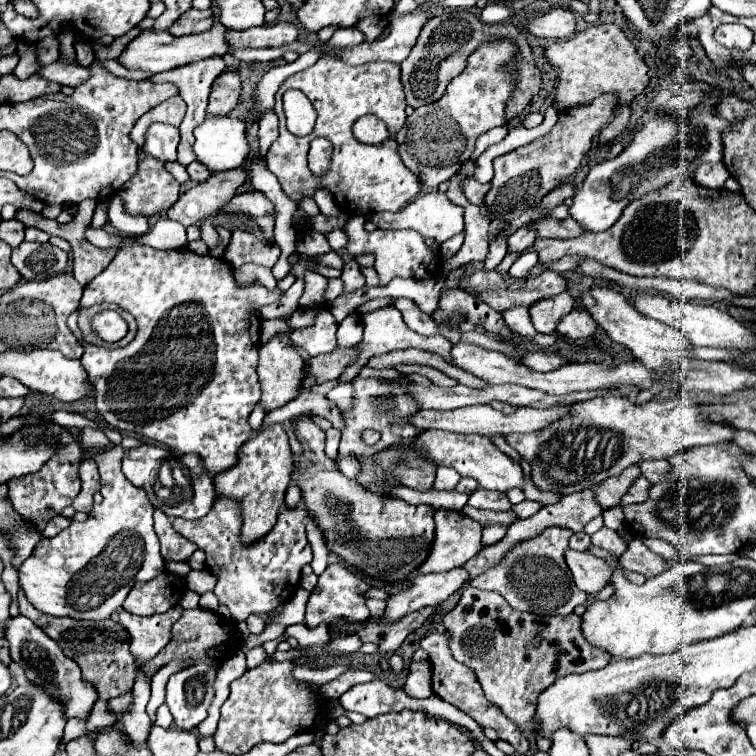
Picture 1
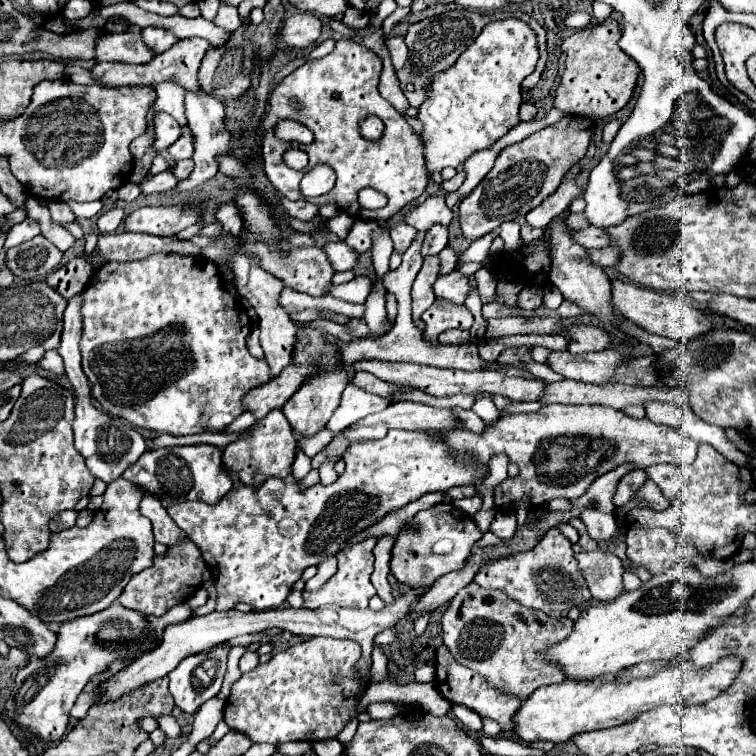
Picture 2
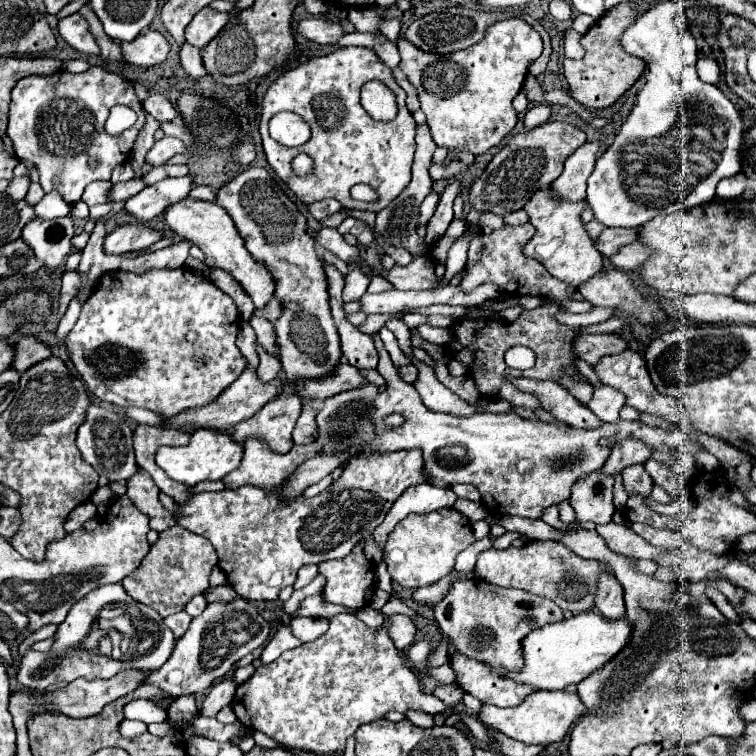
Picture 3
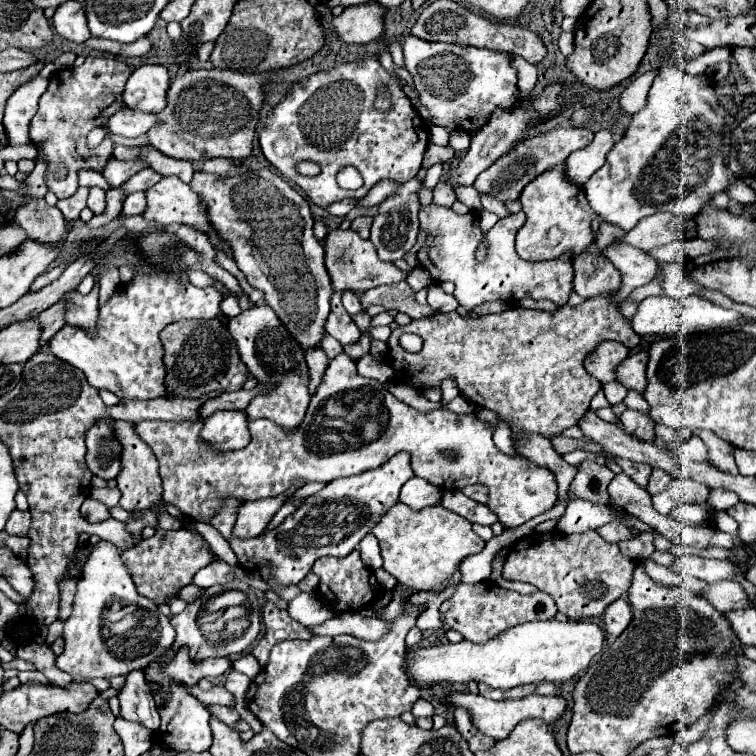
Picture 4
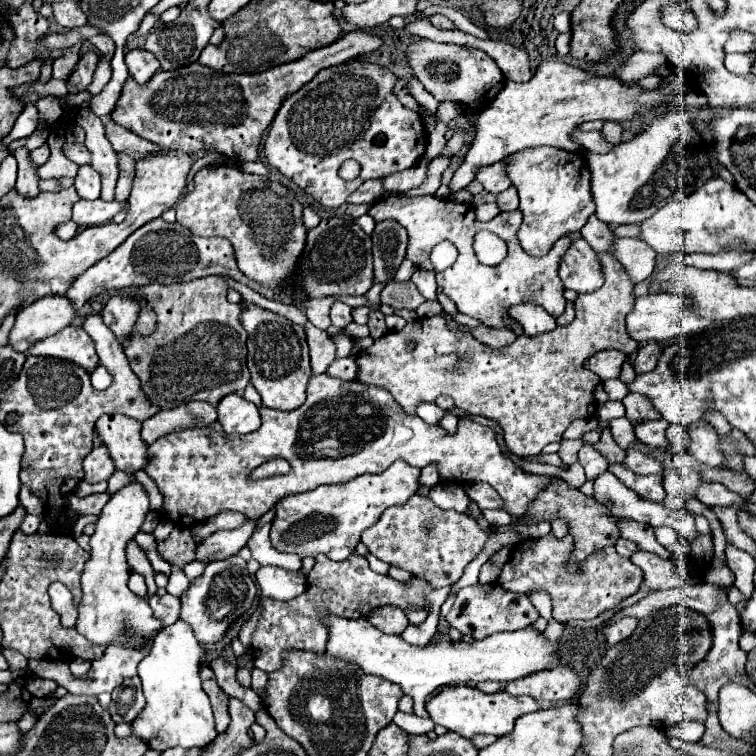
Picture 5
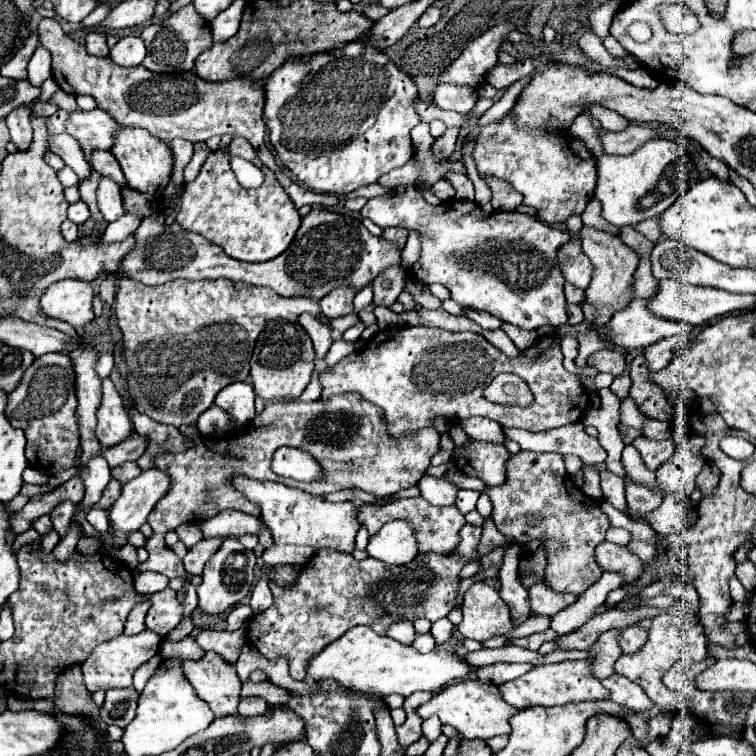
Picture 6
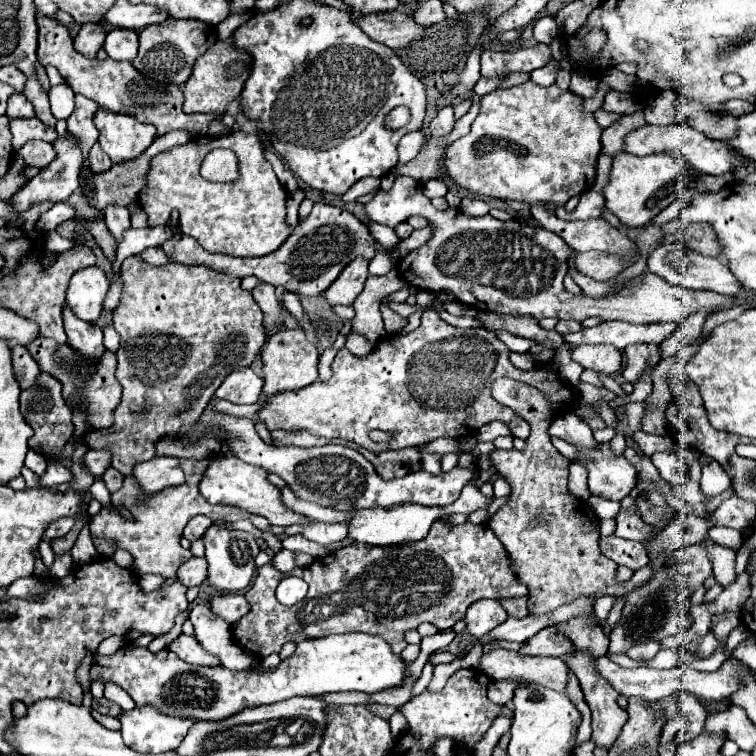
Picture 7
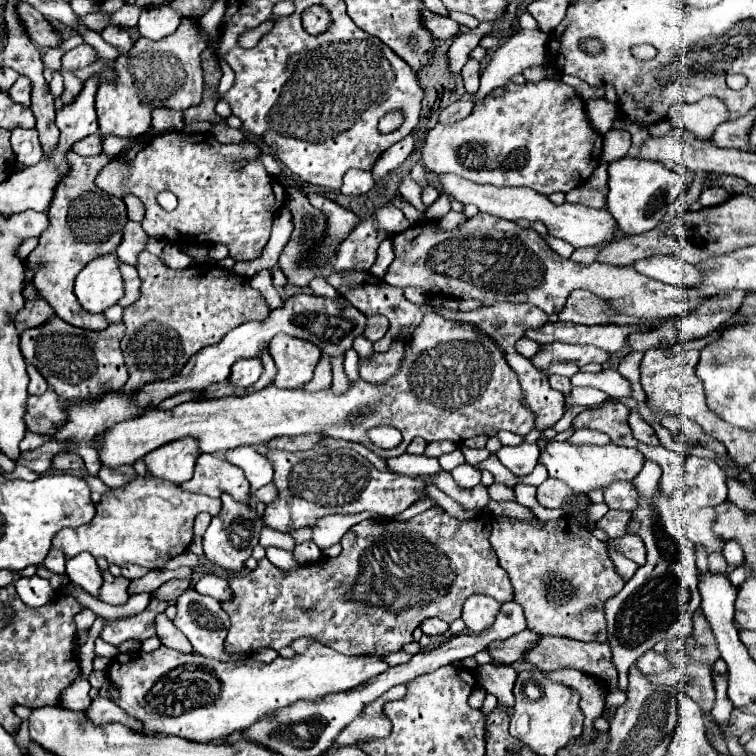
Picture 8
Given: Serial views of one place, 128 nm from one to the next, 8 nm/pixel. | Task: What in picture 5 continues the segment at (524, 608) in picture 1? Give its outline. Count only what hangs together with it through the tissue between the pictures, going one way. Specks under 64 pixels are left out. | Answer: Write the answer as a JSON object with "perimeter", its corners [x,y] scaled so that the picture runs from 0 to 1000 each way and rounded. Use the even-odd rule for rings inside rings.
{"perimeter":[[[728,704],[717,712],[693,712],[690,717],[677,722],[675,741],[667,746],[659,772],[690,786],[709,778],[722,780],[730,788],[730,815],[743,825],[754,820],[783,820],[791,812],[815,804],[825,791],[844,783],[849,772],[847,751],[841,751],[841,746],[836,746],[831,738],[823,738],[812,728],[812,722],[783,730],[783,735],[772,738],[762,754],[751,751],[757,725],[759,714],[754,706],[746,712],[735,712]]]}

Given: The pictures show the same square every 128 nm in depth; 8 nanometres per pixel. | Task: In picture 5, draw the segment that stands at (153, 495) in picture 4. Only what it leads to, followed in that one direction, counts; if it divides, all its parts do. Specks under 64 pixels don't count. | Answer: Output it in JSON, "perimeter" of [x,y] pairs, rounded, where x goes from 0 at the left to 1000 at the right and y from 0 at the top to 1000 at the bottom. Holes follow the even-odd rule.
{"perimeter":[[[140,548],[130,553],[127,571],[132,582],[143,590],[153,622],[177,630],[196,614],[196,587],[185,579],[185,558],[164,548]]]}

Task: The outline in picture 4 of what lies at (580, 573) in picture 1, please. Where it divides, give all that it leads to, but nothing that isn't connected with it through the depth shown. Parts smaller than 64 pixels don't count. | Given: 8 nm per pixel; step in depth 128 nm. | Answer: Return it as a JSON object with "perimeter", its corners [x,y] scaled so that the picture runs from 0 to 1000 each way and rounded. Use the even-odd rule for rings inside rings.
{"perimeter":[[[823,788],[820,794],[812,794],[802,807],[799,807],[799,833],[804,844],[815,844],[820,841],[828,828],[836,820],[836,804],[831,799],[831,794]]]}

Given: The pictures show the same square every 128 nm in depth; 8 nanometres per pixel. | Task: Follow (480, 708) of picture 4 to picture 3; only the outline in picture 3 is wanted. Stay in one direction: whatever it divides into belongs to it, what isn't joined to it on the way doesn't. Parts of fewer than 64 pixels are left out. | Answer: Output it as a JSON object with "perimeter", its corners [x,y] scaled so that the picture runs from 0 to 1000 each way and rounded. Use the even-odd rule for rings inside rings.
{"perimeter":[[[709,913],[701,921],[696,921],[690,931],[677,934],[677,937],[659,937],[659,934],[640,931],[635,952],[640,958],[651,960],[653,966],[659,966],[659,968],[664,968],[680,979],[688,979],[693,984],[722,987],[722,984],[746,979],[754,960],[762,958],[772,944],[775,944],[775,934],[770,931],[770,926],[765,923],[762,915],[749,915],[749,913],[714,915],[714,913]]]}

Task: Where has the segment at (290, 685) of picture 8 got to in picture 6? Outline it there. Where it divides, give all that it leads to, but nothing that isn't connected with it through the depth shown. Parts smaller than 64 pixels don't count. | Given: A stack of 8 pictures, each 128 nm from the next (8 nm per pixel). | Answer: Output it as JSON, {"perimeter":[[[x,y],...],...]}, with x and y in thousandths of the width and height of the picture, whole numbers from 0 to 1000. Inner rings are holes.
{"perimeter":[[[471,828],[455,836],[455,841],[434,852],[421,868],[410,873],[405,897],[415,902],[444,897],[450,905],[463,910],[487,913],[503,921],[529,918],[537,923],[548,915],[579,915],[598,899],[619,897],[624,886],[627,884],[622,878],[616,878],[606,865],[598,865],[593,860],[579,857],[566,865],[556,865],[540,852],[492,836],[489,828]],[[188,833],[185,839],[180,841],[156,841],[151,847],[143,847],[138,852],[132,852],[122,865],[119,870],[108,878],[108,897],[111,897],[111,907],[119,918],[130,915],[130,913],[146,913],[146,910],[169,910],[175,907],[175,894],[177,889],[190,878],[196,876],[204,862],[209,862],[209,852],[212,852],[212,844],[206,836],[201,833]]]}

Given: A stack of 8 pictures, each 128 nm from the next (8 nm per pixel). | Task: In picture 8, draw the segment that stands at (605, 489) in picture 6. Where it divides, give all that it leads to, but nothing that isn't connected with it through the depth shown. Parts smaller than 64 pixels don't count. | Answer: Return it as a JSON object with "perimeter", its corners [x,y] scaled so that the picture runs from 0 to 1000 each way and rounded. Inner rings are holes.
{"perimeter":[[[735,585],[733,593],[722,593],[714,603],[714,611],[725,619],[728,632],[738,632],[749,638],[757,648],[762,651],[783,651],[783,648],[799,648],[804,640],[815,635],[839,635],[844,628],[854,606],[849,603],[841,593],[825,593],[815,587],[802,587],[802,590],[783,590],[783,587],[770,587],[759,590],[751,585]]]}

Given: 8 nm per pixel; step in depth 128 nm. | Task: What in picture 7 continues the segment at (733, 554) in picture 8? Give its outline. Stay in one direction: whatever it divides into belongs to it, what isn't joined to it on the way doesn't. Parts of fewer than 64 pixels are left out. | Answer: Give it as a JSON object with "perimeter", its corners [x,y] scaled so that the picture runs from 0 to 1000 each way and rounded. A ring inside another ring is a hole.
{"perimeter":[[[942,696],[937,701],[937,709],[947,717],[947,720],[955,720],[955,722],[963,722],[968,728],[976,728],[984,717],[981,706],[971,698],[958,698],[958,696]]]}

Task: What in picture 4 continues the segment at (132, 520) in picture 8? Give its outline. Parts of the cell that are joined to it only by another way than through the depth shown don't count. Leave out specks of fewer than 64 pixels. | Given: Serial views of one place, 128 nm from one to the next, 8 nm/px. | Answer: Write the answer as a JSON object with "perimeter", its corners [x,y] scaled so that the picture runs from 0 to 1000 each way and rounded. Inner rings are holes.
{"perimeter":[[[444,471],[421,513],[421,519],[410,529],[410,540],[397,566],[389,574],[378,574],[357,556],[336,556],[333,558],[333,582],[323,595],[315,598],[278,598],[272,587],[265,582],[267,558],[185,558],[177,563],[177,571],[196,585],[212,614],[214,632],[214,661],[230,667],[241,675],[246,685],[262,685],[265,690],[275,690],[280,680],[294,669],[296,656],[312,656],[323,664],[360,659],[378,651],[386,643],[389,632],[399,632],[402,638],[439,638],[442,632],[476,627],[492,619],[505,616],[513,606],[526,598],[545,601],[548,627],[566,635],[569,640],[585,648],[606,648],[622,640],[640,640],[646,646],[646,672],[661,685],[669,698],[683,698],[701,685],[728,675],[735,656],[735,630],[730,622],[706,614],[696,603],[672,603],[661,598],[651,585],[651,563],[635,556],[627,548],[601,548],[590,540],[577,540],[571,545],[556,545],[524,524],[519,524],[503,505],[481,500],[474,495],[463,471]]]}

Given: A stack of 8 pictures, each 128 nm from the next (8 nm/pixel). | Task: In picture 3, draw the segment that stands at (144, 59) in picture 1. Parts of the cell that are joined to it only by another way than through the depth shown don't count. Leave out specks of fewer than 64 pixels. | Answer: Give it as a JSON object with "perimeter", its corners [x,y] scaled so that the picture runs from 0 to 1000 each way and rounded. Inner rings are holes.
{"perimeter":[[[95,19],[85,26],[77,26],[77,42],[103,69],[127,71],[127,74],[132,71],[132,61],[127,56],[127,50],[122,48],[116,29],[111,29],[111,24],[106,19]]]}

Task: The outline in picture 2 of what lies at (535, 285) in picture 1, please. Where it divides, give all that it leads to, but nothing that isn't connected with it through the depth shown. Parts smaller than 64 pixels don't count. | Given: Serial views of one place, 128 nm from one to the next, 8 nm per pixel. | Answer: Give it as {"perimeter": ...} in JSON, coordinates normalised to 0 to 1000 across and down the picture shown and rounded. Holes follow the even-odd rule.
{"perimeter":[[[601,357],[598,362],[579,368],[574,376],[574,389],[579,394],[587,394],[587,397],[595,397],[603,402],[614,402],[622,384],[624,384],[622,365],[608,362],[608,357]]]}

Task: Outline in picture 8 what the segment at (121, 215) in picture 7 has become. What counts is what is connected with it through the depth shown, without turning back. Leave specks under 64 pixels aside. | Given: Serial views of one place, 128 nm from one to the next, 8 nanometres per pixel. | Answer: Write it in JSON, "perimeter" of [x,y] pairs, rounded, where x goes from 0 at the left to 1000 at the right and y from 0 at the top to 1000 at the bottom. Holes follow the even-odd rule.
{"perimeter":[[[169,294],[164,299],[164,307],[161,307],[161,320],[159,320],[159,328],[153,331],[156,341],[164,344],[167,349],[177,349],[180,352],[180,341],[185,336],[185,331],[190,331],[190,323],[193,323],[193,307],[188,304],[185,294]]]}

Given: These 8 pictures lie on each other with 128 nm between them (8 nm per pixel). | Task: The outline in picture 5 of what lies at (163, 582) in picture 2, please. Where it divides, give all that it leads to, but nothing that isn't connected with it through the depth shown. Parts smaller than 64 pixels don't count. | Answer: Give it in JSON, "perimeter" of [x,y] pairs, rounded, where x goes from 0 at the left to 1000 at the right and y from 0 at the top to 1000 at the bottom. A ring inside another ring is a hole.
{"perimeter":[[[233,696],[220,714],[206,714],[206,730],[217,743],[230,746],[238,754],[259,741],[259,720],[254,714],[254,706],[249,698],[238,696]]]}

